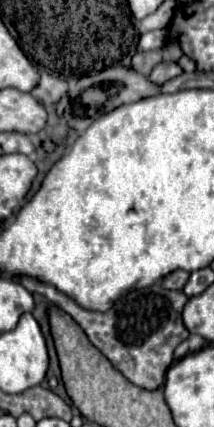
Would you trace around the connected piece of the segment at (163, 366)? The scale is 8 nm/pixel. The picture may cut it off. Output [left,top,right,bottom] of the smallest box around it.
[16,278,190,390]

